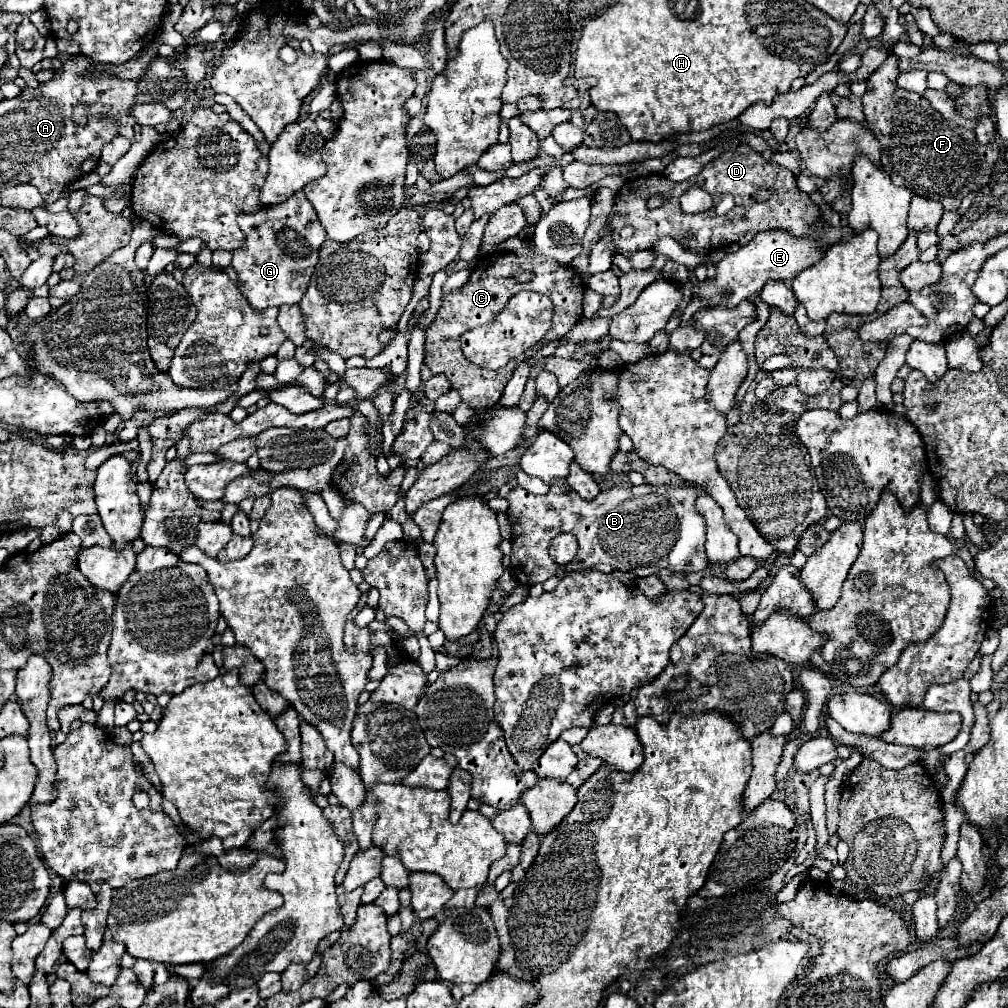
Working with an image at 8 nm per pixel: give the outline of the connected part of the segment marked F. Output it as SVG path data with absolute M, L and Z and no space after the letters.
M891 55L885 63L873 71L867 79L867 93L863 95L863 113L867 125L881 141L881 167L889 173L895 185L911 189L913 195L921 195L943 203L945 215L937 227L939 237L945 237L959 221L959 203L971 191L983 187L999 159L999 147L995 141L983 145L975 139L975 133L947 121L935 113L923 95L915 95L897 85L897 57Z

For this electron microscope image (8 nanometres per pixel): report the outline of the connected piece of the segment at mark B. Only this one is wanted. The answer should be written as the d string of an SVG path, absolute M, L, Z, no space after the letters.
M555 479L547 495L533 495L521 487L511 489L509 493L509 513L507 519L511 523L511 573L517 583L531 587L535 583L543 583L545 579L555 575L557 563L549 555L549 545L553 537L559 533L573 533L579 543L579 551L571 563L565 565L565 571L583 571L591 569L597 563L609 563L613 569L631 571L637 577L655 575L659 569L671 571L703 571L709 561L705 555L705 519L695 511L697 489L693 485L671 487L671 485L631 485L629 481L617 483L611 489L601 491L593 501L581 499L565 479Z

